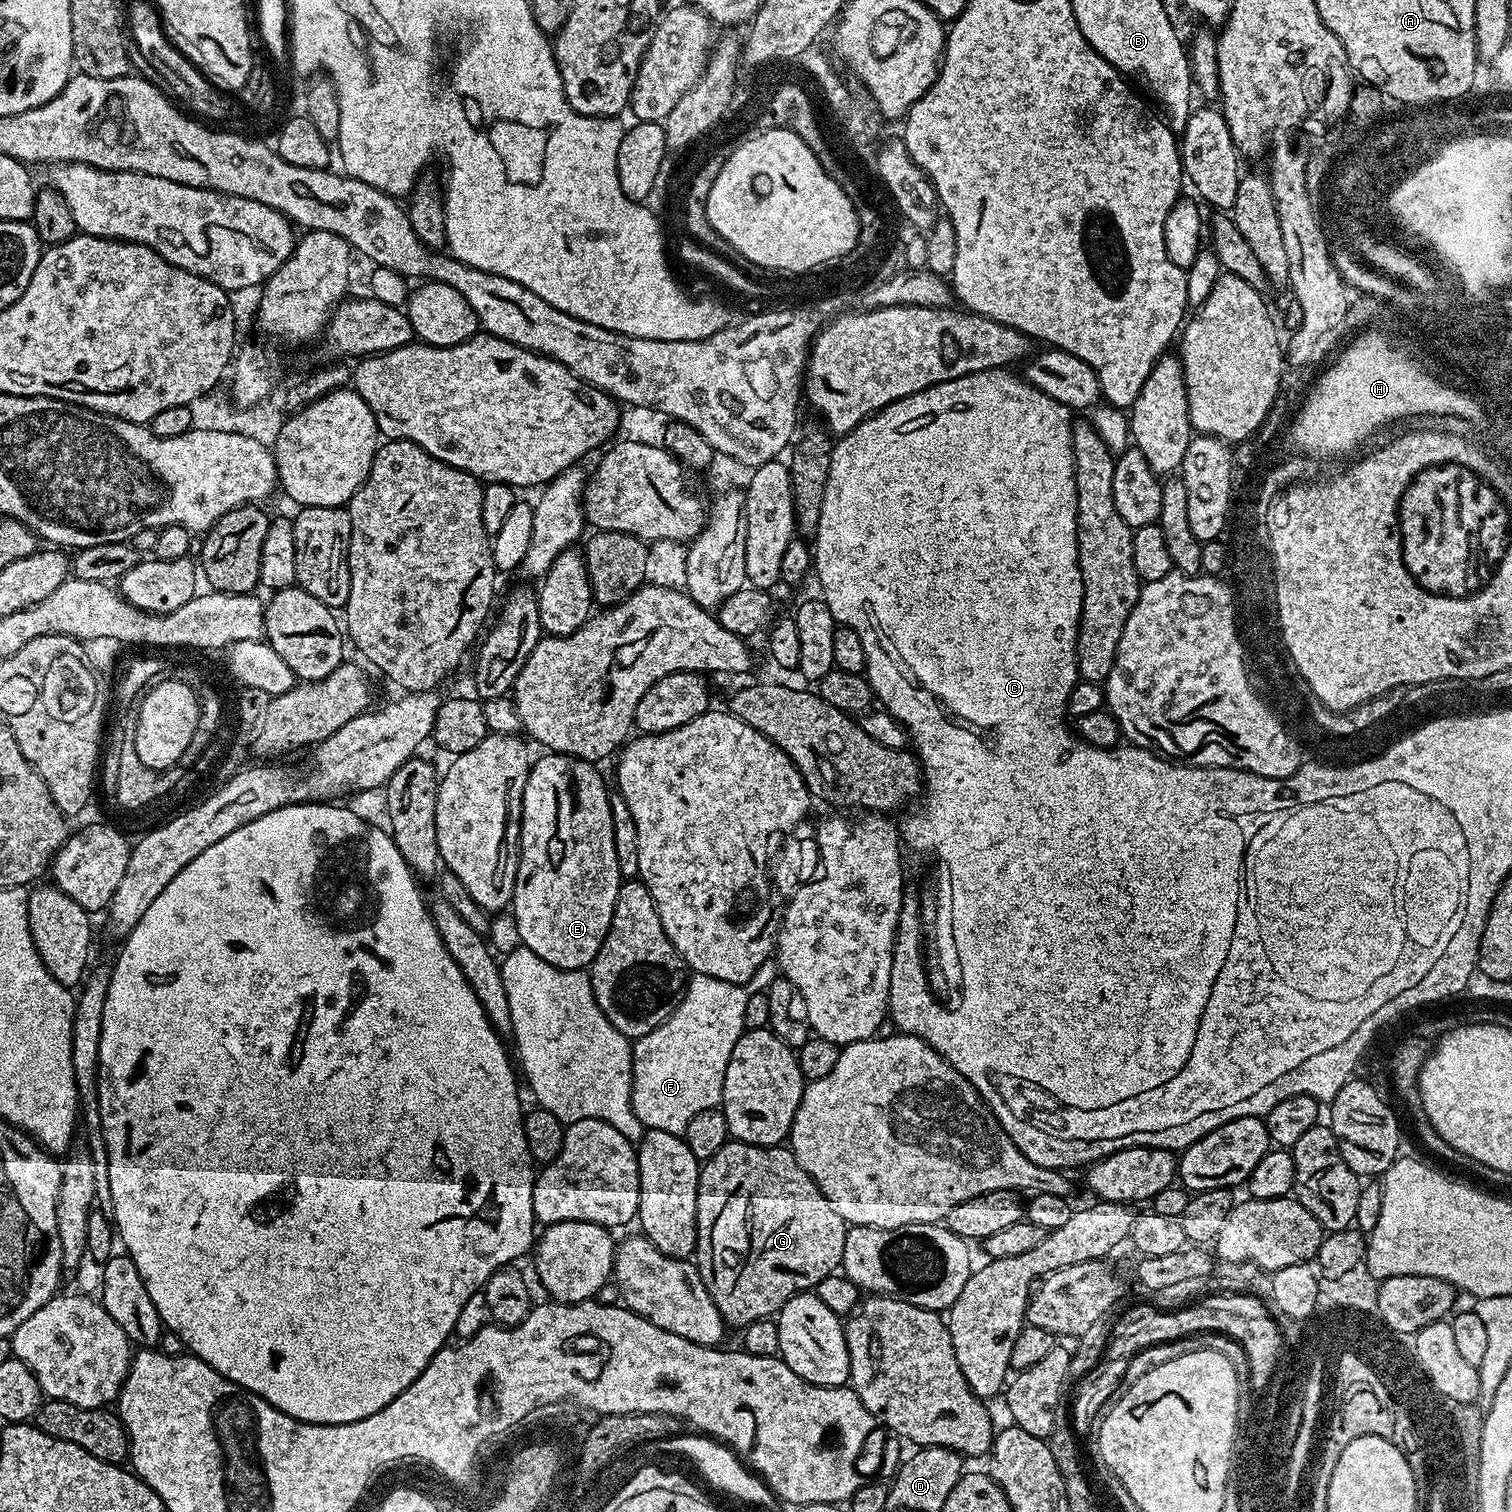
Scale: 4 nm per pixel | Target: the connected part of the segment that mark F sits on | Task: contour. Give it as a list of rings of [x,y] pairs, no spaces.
[[[768,957],[747,985],[710,978],[693,973],[689,977],[682,1002],[674,1014],[650,1034],[637,1037],[632,1047],[632,1109],[643,1122],[645,1129],[665,1130],[675,1136],[685,1135],[688,1124],[696,1114],[717,1107],[723,1101],[726,1066],[738,1038],[746,1030],[745,1012],[750,993],[763,992],[779,975],[775,957]]]

